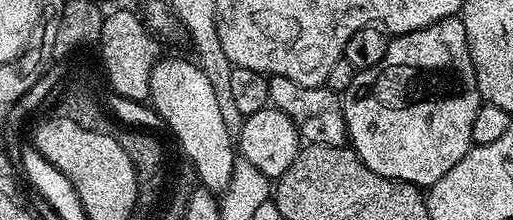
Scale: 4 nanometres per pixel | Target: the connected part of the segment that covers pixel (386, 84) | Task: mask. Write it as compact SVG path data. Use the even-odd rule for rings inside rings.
M460 16L445 17L419 31L394 36L387 55L383 55L375 67L354 72L351 87L347 87L340 98L347 119L348 144L371 171L418 187L428 187L443 179L473 148L475 115L483 104L471 63L467 31Z

